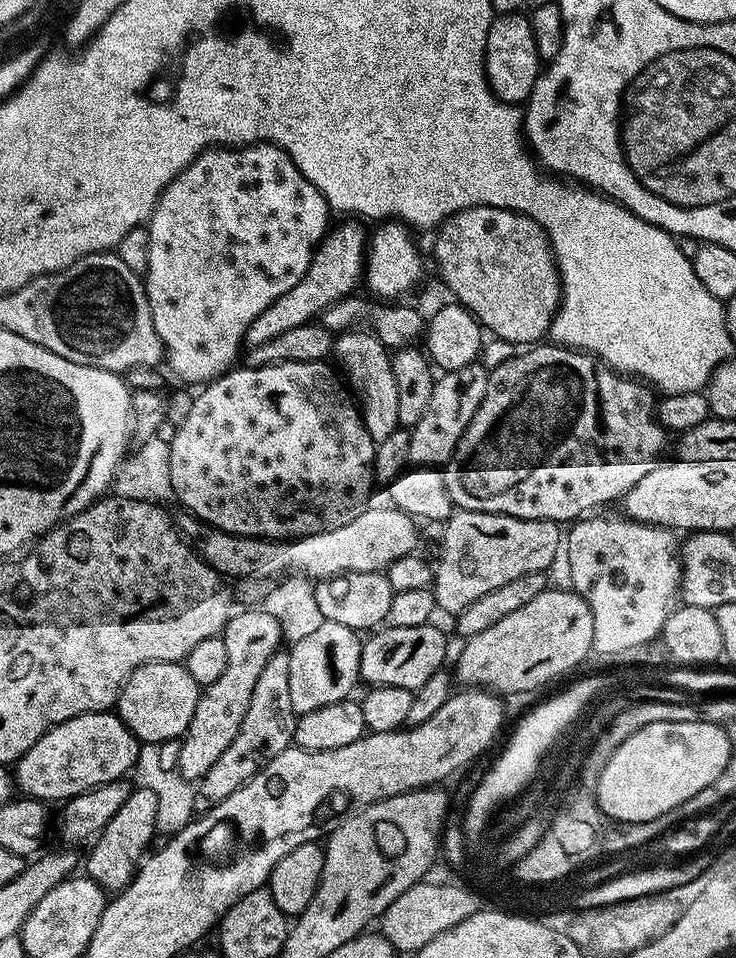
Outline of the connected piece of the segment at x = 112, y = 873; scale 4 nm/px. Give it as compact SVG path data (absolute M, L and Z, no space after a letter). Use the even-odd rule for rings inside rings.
M135 787L122 808L114 814L108 824L100 831L96 843L86 862L87 877L100 885L105 891L120 891L132 880L152 838L157 835L155 828L158 798L152 789Z

